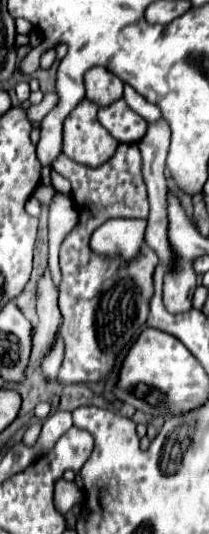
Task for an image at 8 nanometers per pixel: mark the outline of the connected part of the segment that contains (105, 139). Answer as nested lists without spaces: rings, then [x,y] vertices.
[[[83,99],[65,119],[63,129],[63,153],[83,165],[103,165],[115,153],[119,141],[115,141],[107,129],[97,121],[99,105]]]

